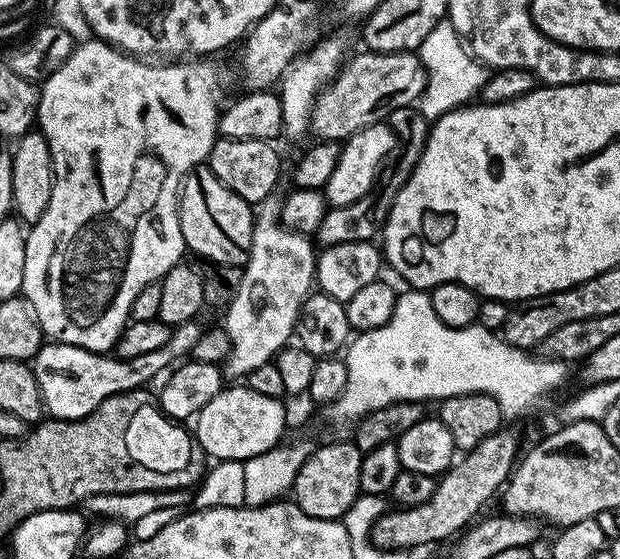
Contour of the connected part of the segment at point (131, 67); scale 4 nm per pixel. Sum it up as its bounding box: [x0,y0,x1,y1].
[21,39,223,354]

